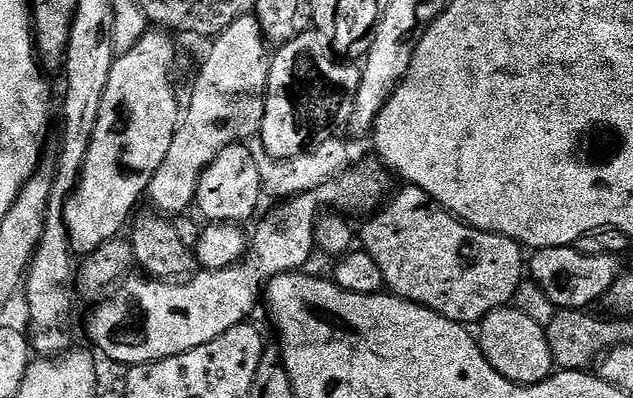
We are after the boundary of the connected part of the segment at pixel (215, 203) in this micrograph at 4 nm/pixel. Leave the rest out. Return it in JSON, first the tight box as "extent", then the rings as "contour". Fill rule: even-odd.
{"extent":[193,141,261,225],"contour":[[[236,141],[219,150],[215,160],[203,168],[193,203],[196,208],[199,206],[207,221],[243,225],[254,213],[258,199],[261,199],[261,190],[257,161],[242,142]]]}

